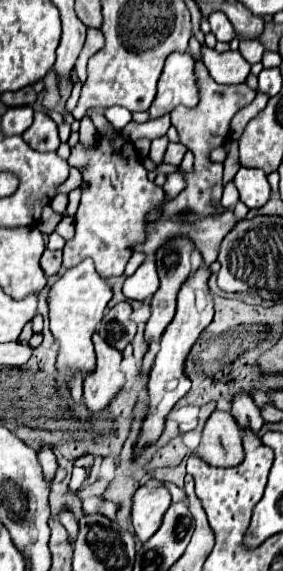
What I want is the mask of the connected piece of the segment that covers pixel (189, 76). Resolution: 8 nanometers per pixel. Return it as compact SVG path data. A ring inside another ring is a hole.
M169 54L165 60L163 74L159 78L157 96L149 108L149 118L159 118L169 114L175 106L195 106L197 104L197 84L193 76L195 58L185 54Z

